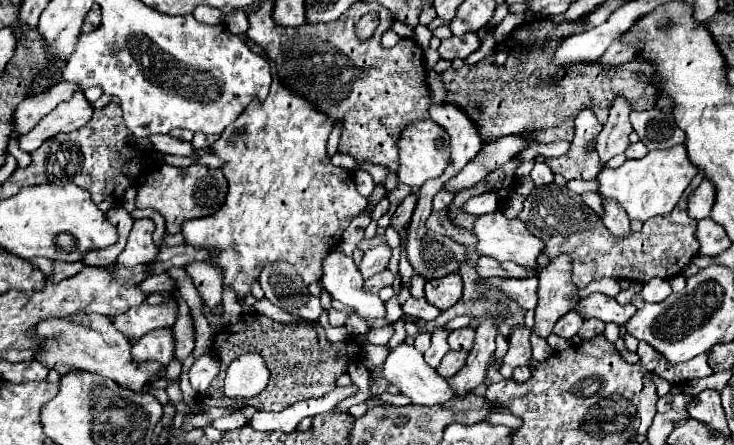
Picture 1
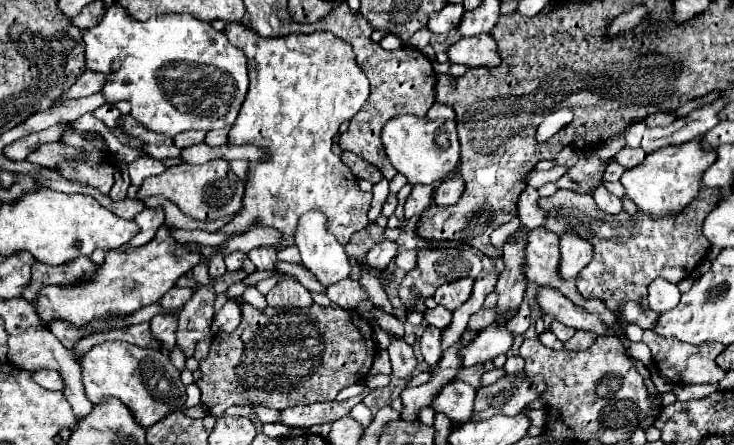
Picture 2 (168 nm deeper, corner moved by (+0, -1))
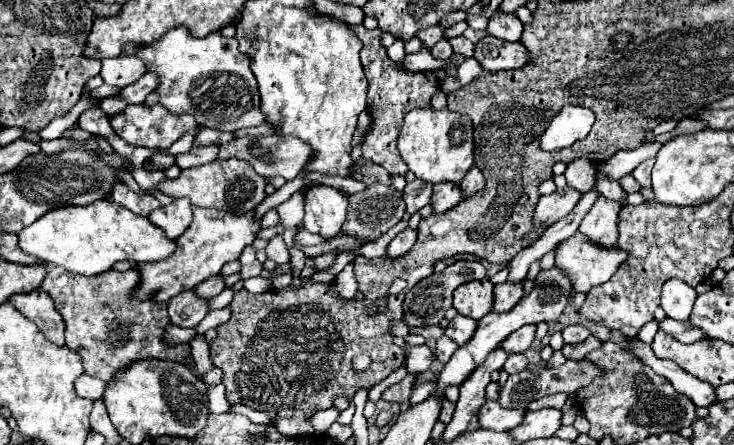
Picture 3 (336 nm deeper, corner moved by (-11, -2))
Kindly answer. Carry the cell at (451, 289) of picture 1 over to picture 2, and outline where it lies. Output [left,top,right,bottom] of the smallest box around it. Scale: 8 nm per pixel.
[434,279,472,311]

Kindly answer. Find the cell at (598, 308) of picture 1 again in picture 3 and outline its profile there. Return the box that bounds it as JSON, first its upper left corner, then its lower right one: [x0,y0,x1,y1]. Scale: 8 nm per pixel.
[659,318,705,344]

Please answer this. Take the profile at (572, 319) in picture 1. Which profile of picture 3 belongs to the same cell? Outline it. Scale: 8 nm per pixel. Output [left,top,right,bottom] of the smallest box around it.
[563,324,589,344]

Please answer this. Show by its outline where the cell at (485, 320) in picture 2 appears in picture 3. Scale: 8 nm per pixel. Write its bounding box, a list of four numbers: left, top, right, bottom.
[493,284,523,312]

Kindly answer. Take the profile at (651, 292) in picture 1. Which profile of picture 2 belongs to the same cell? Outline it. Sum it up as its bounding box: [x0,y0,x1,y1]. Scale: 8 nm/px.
[648,279,680,313]

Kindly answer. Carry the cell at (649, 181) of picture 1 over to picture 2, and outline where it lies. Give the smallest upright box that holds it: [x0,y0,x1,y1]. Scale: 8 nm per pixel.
[622,139,716,217]

